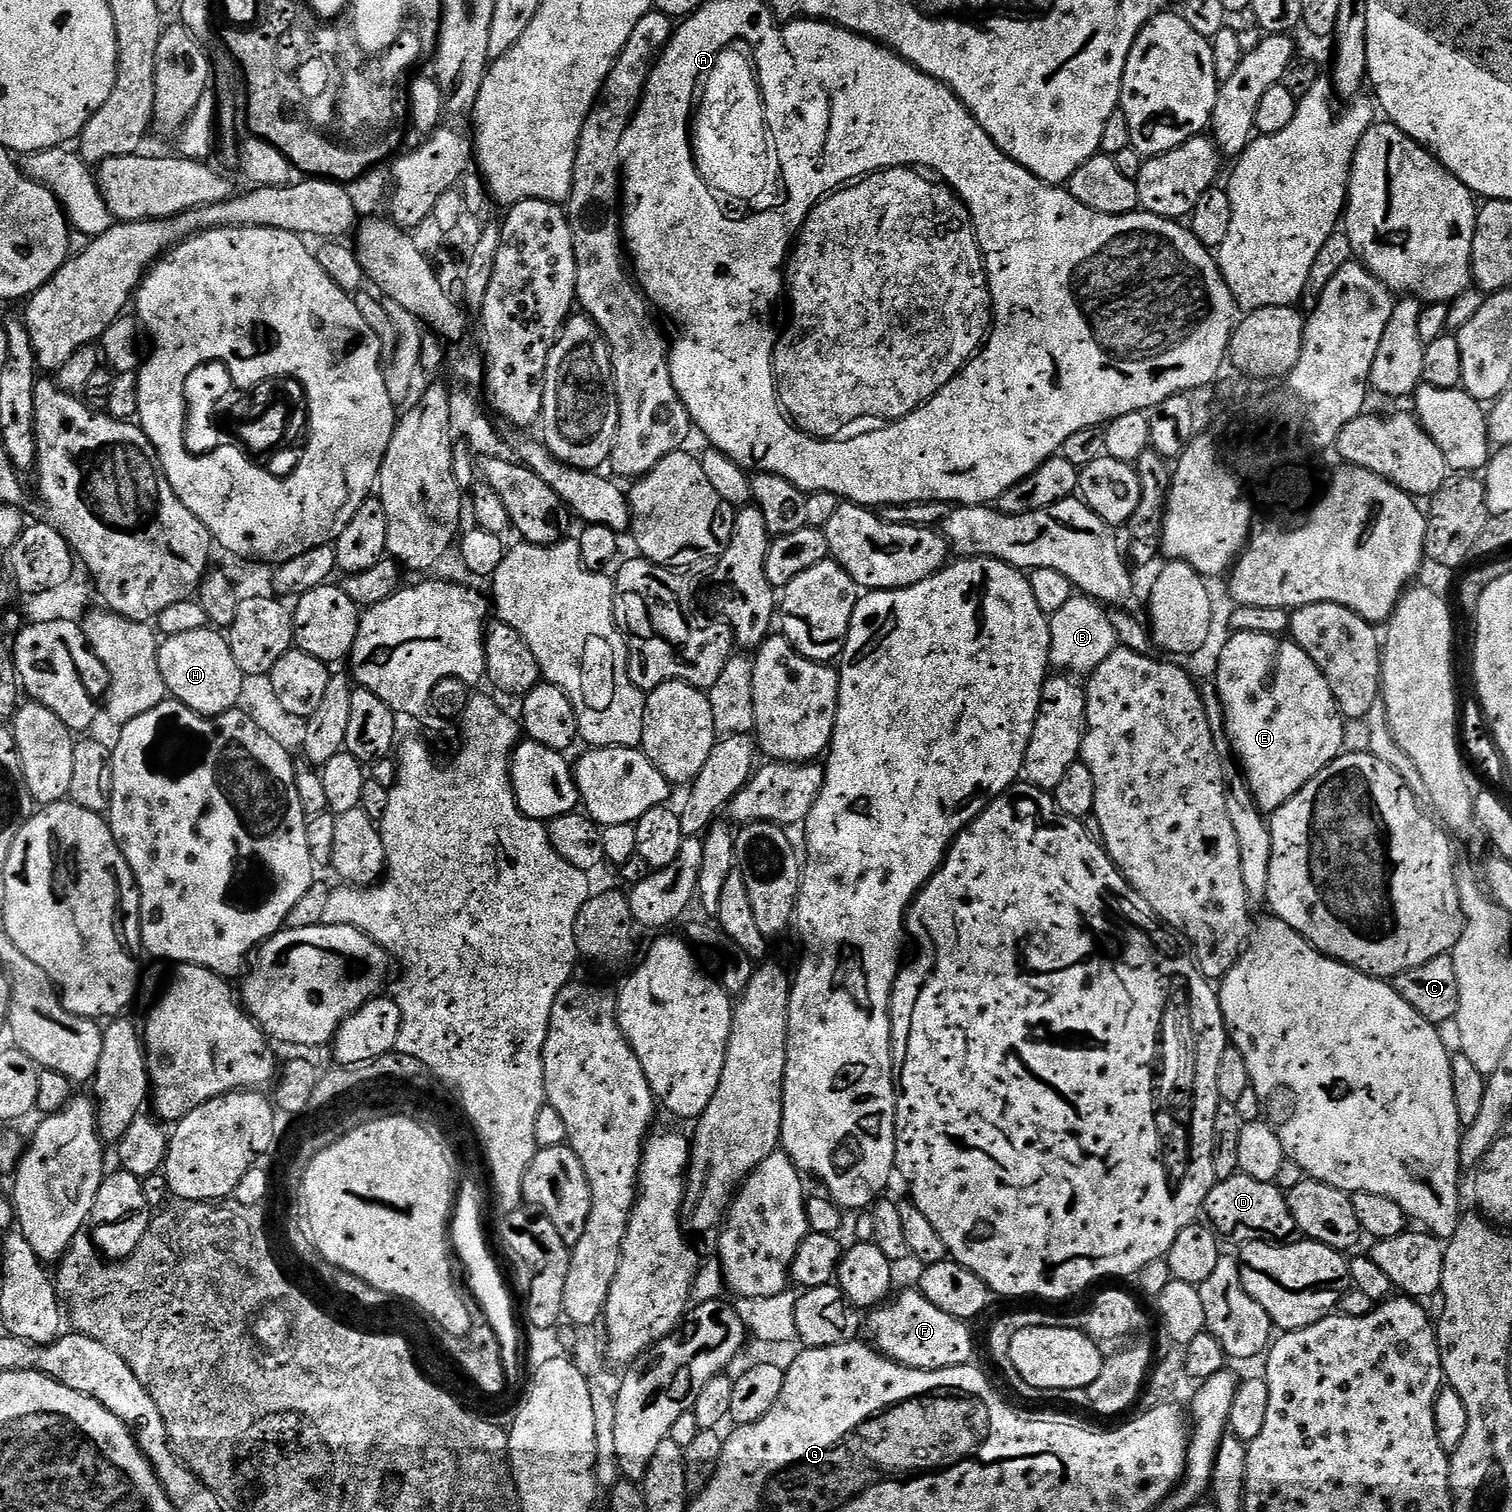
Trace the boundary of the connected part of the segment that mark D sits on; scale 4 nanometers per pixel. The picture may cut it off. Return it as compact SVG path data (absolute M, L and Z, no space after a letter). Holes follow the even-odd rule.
M1233 1174L1221 1179L1212 1187L1205 1204L1207 1223L1215 1228L1221 1237L1233 1236L1239 1242L1249 1240L1266 1240L1284 1242L1295 1237L1298 1225L1286 1192L1279 1183L1258 1182L1243 1174ZM1293 1235L1293 1236L1292 1236Z

